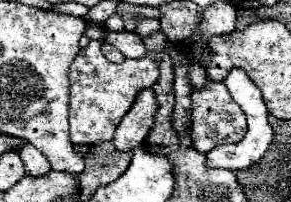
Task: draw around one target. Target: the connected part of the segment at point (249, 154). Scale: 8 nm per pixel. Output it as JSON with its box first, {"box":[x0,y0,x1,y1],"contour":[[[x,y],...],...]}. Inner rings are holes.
{"box":[206,67,272,171],"contour":[[[238,67],[230,69],[230,73],[228,73],[226,79],[224,79],[224,85],[228,87],[232,99],[234,99],[234,101],[240,105],[240,109],[244,111],[248,131],[246,131],[246,135],[244,135],[242,141],[238,141],[238,143],[214,147],[214,149],[206,155],[206,167],[208,167],[208,169],[230,169],[230,171],[236,171],[236,169],[244,169],[244,167],[256,163],[256,161],[266,153],[268,145],[272,143],[272,127],[270,127],[270,123],[268,123],[268,109],[266,109],[266,103],[264,103],[260,91],[256,89],[254,81],[250,81],[250,77],[248,77],[242,69],[238,69]]]}

